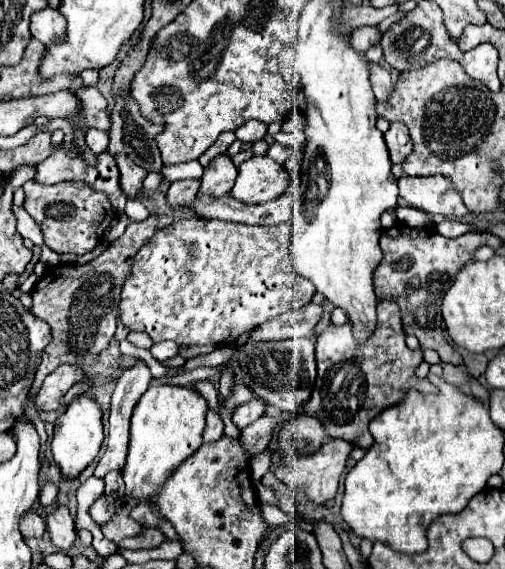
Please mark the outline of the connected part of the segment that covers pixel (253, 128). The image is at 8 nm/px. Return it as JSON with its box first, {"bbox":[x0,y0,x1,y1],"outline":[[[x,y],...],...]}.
{"bbox":[234,121,268,143],"outline":[[[248,121],[248,123],[244,123],[242,127],[238,127],[234,133],[236,133],[236,137],[238,137],[240,141],[254,143],[254,141],[264,139],[264,135],[268,133],[268,127],[266,127],[264,123],[260,123],[260,121]]]}

